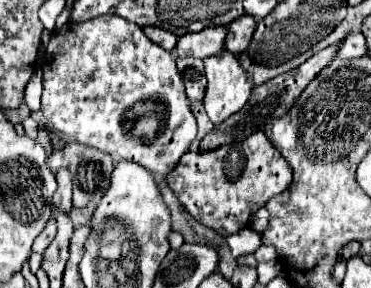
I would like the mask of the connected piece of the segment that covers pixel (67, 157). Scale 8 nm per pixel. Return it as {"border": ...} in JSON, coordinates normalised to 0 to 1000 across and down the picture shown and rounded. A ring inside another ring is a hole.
{"border":[[[175,497],[170,517],[132,545],[143,601],[175,580],[197,615],[197,719],[256,719],[278,656],[294,642],[305,552],[299,538],[218,497]]]}

